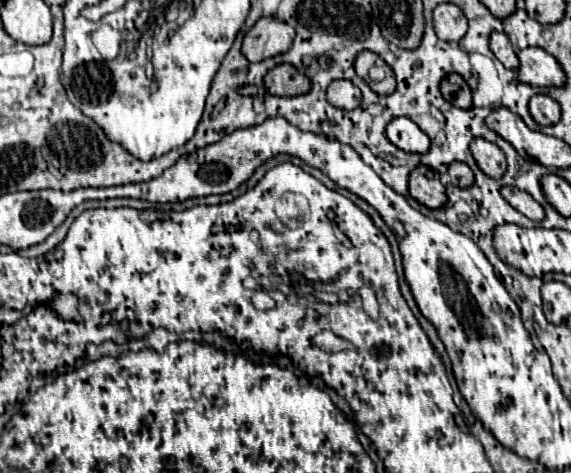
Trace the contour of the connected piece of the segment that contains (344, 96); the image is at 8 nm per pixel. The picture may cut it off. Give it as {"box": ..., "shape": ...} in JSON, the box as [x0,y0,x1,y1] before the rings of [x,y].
{"box":[327,80,361,110],"shape":[[[333,80],[327,88],[327,100],[341,110],[355,110],[361,104],[361,90],[351,80]]]}

